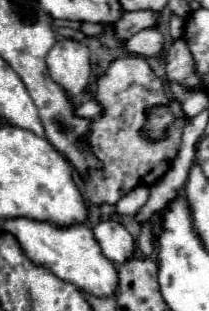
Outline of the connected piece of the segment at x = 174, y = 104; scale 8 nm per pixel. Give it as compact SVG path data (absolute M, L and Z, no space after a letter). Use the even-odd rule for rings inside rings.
M171 99L167 105L153 105L145 111L143 131L151 141L161 141L167 137L173 123L181 117L185 117L185 113L183 113L181 101L177 99Z

